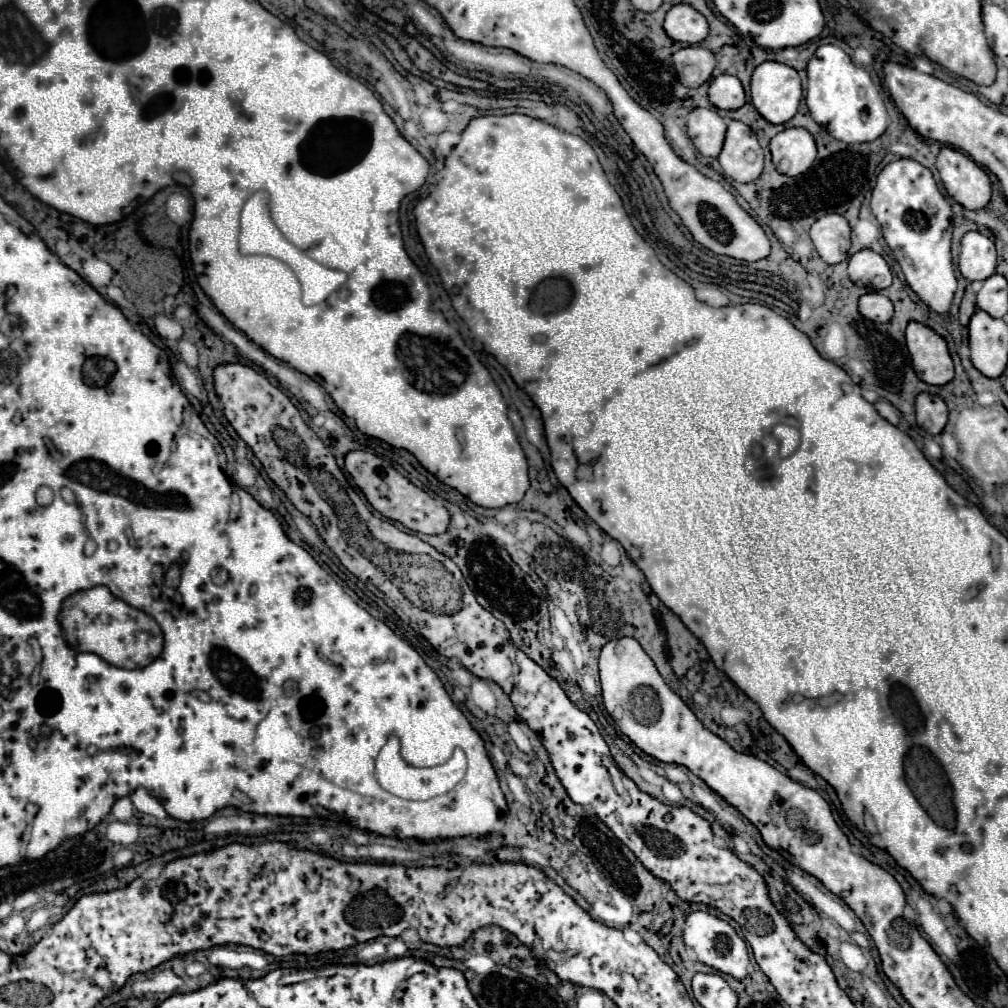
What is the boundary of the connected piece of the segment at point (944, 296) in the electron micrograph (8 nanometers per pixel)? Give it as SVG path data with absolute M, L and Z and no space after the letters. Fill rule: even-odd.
M909 158L889 162L877 176L871 212L881 224L883 238L893 250L909 288L933 312L947 314L957 290L951 262L951 206L939 192L931 170Z

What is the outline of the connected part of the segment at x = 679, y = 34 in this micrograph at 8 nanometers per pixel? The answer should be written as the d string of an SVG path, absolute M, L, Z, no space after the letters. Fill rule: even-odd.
M677 4L665 16L665 32L675 42L699 44L707 36L709 26L705 16L695 8L689 4Z

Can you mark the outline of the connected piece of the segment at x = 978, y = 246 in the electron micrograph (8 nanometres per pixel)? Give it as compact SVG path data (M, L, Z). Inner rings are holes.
M967 232L961 240L959 272L967 280L987 280L995 272L995 244L981 232Z

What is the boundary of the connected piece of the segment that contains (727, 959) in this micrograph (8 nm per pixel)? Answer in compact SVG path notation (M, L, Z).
M703 910L691 912L687 916L685 928L683 928L683 940L685 940L685 946L695 952L697 960L711 966L713 970L729 974L729 976L733 976L737 980L743 980L747 976L747 964L749 964L747 946L737 936L737 932L731 928L729 922L725 922L725 920L717 918L717 916L711 916L711 914L703 912Z

